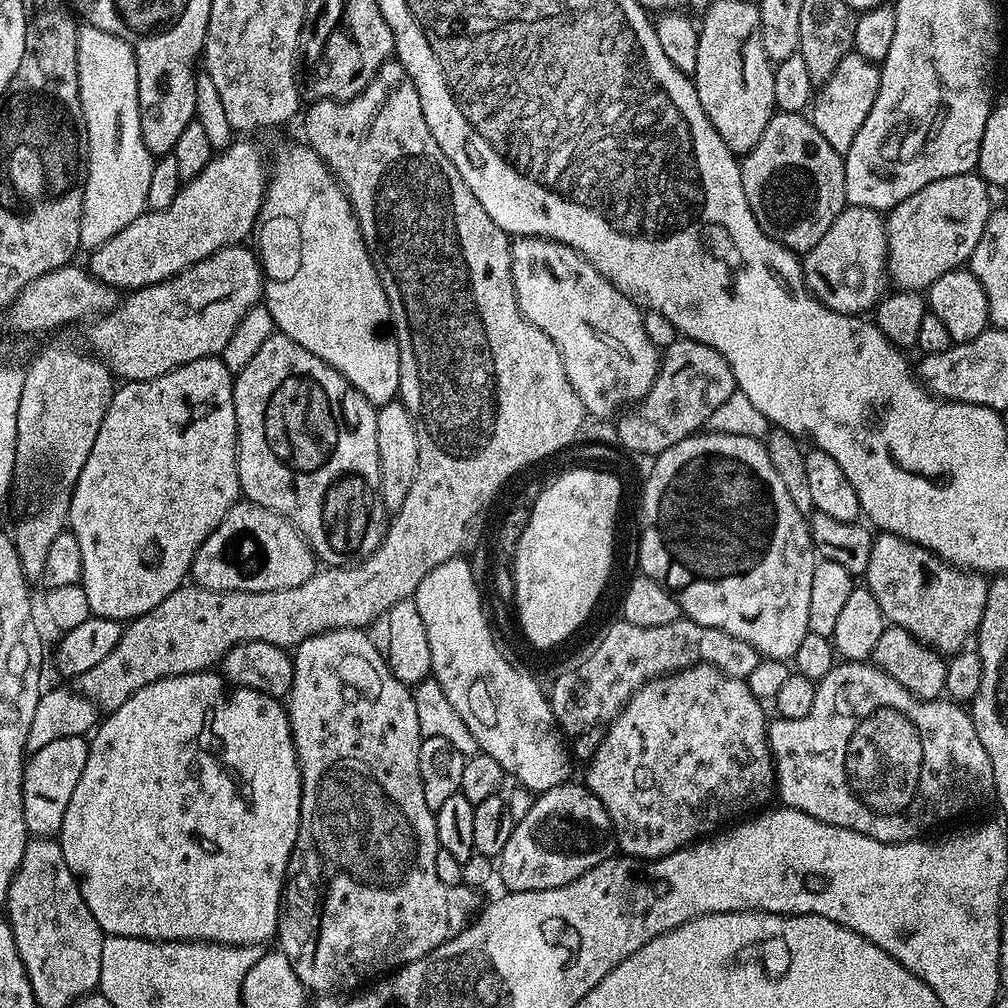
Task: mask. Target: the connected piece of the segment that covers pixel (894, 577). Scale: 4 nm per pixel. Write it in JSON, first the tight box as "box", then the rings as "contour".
{"box":[863,532,989,654],"contour":[[[880,532],[872,541],[870,550],[870,562],[866,566],[863,579],[866,581],[866,587],[878,598],[878,606],[882,606],[882,614],[889,625],[901,628],[910,633],[914,638],[918,638],[923,644],[930,648],[935,648],[941,654],[955,654],[965,647],[967,640],[971,641],[976,633],[980,631],[982,614],[986,610],[986,594],[988,593],[989,581],[983,575],[975,572],[969,572],[962,568],[955,568],[953,564],[948,564],[944,560],[939,560],[930,550],[926,550],[917,544],[911,544],[910,541],[904,540],[901,536],[895,536],[889,532]]]}

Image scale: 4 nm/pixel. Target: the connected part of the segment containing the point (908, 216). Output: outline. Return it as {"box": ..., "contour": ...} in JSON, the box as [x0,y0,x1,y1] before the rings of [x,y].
{"box":[884,172,994,292],"contour":[[[976,172],[938,178],[930,186],[922,186],[918,194],[910,194],[898,206],[887,209],[884,229],[888,232],[888,280],[909,292],[926,290],[942,274],[967,265],[974,246],[986,230],[986,222],[994,210],[988,201],[990,185]]]}

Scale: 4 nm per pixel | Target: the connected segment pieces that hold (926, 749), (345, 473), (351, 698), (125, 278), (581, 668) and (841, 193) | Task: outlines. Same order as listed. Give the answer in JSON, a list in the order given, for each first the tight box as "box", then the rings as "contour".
[{"box":[768,662,996,844],"contour":[[[871,662],[837,663],[836,667],[830,670],[830,674],[818,681],[814,706],[810,714],[806,714],[806,718],[776,718],[769,723],[768,748],[772,752],[772,765],[776,768],[775,795],[778,800],[780,796],[779,803],[783,807],[805,812],[827,824],[854,830],[858,834],[866,834],[878,842],[887,844],[905,844],[908,840],[919,840],[927,833],[924,831],[931,824],[940,824],[943,820],[956,820],[967,812],[976,812],[988,803],[991,805],[996,795],[990,754],[986,754],[982,742],[978,742],[978,730],[974,730],[969,709],[947,698],[920,700]]]},{"box":[232,330,386,568],"contour":[[[279,330],[273,331],[258,354],[246,362],[241,372],[235,373],[232,381],[234,390],[234,414],[236,415],[236,465],[238,466],[238,478],[240,479],[240,491],[253,504],[260,504],[271,512],[281,513],[284,519],[289,520],[300,531],[301,536],[312,548],[317,561],[329,568],[346,568],[359,565],[369,556],[378,551],[384,540],[386,531],[386,513],[384,503],[380,497],[380,471],[378,470],[378,430],[376,429],[376,408],[369,400],[359,392],[334,366],[322,362],[310,350],[298,346],[288,336],[284,336]]]},{"box":[276,628,482,994],"contour":[[[335,628],[329,632],[320,632],[317,636],[311,636],[295,645],[294,655],[292,656],[292,665],[294,666],[294,682],[292,689],[289,690],[286,697],[286,711],[288,713],[288,721],[290,722],[290,730],[292,731],[292,741],[294,742],[294,750],[296,757],[300,763],[300,781],[302,782],[302,798],[300,799],[300,825],[298,826],[298,838],[292,847],[292,853],[288,859],[288,865],[284,871],[284,890],[282,893],[282,907],[280,909],[280,921],[276,923],[276,936],[280,944],[279,951],[284,952],[286,958],[290,960],[290,965],[294,968],[294,973],[304,984],[304,987],[316,994],[324,994],[320,992],[348,992],[344,994],[352,994],[361,986],[369,983],[368,976],[371,978],[379,977],[381,974],[391,973],[397,968],[401,968],[403,964],[414,962],[418,958],[422,958],[426,954],[430,954],[430,950],[434,950],[438,946],[442,946],[442,942],[450,942],[450,938],[454,938],[468,927],[470,921],[477,915],[478,909],[481,907],[482,900],[479,900],[477,889],[466,888],[463,884],[455,884],[454,886],[446,886],[446,882],[442,882],[442,878],[438,878],[438,854],[441,852],[440,843],[438,842],[438,830],[436,829],[436,813],[430,806],[426,806],[426,797],[422,790],[422,774],[418,770],[418,754],[420,753],[421,734],[418,726],[418,710],[414,710],[414,698],[412,697],[413,689],[409,685],[404,684],[395,674],[388,668],[388,661],[385,653],[378,647],[374,641],[368,637],[367,631],[358,628]]]},{"box":[86,139,270,290],"contour":[[[237,139],[227,148],[217,151],[202,170],[202,174],[187,181],[174,198],[174,202],[166,206],[166,210],[144,211],[141,216],[134,218],[134,222],[130,222],[130,226],[126,226],[126,230],[114,234],[110,242],[102,242],[102,246],[91,249],[89,256],[92,257],[89,258],[88,264],[86,263],[87,271],[111,288],[135,290],[168,280],[182,270],[202,262],[202,258],[210,258],[210,254],[218,250],[247,241],[247,236],[249,239],[253,235],[270,175],[265,153],[263,156],[248,140],[251,139]]]},{"box":[550,618,762,762],"contour":[[[623,618],[617,619],[617,624],[612,624],[604,632],[604,637],[596,644],[596,649],[585,658],[581,664],[576,664],[573,668],[568,668],[559,677],[558,675],[553,679],[553,690],[550,695],[550,703],[552,706],[552,714],[556,718],[556,723],[560,726],[560,731],[564,733],[565,737],[570,741],[570,752],[577,761],[587,762],[591,760],[592,755],[598,750],[598,746],[604,741],[604,734],[607,732],[613,720],[625,706],[628,705],[628,700],[634,695],[642,685],[648,680],[654,680],[662,676],[667,676],[674,672],[681,672],[683,668],[691,668],[694,664],[709,664],[715,668],[719,668],[725,676],[730,676],[734,680],[743,680],[750,674],[750,670],[754,670],[754,666],[758,666],[758,662],[762,659],[760,652],[754,650],[754,646],[750,646],[750,642],[742,642],[742,638],[734,638],[730,634],[726,634],[722,630],[718,630],[714,626],[702,626],[698,622],[681,618],[674,622],[666,622],[666,626],[634,626],[630,622],[626,622]]]},{"box":[740,111,846,254],"contour":[[[775,111],[770,122],[766,122],[766,130],[762,130],[762,138],[758,138],[756,145],[743,153],[740,160],[742,186],[746,190],[746,202],[750,202],[750,210],[762,226],[762,230],[772,240],[786,246],[791,252],[803,254],[809,252],[822,234],[830,230],[834,218],[842,214],[846,206],[846,174],[844,173],[844,156],[818,134],[807,115],[798,112]]]}]

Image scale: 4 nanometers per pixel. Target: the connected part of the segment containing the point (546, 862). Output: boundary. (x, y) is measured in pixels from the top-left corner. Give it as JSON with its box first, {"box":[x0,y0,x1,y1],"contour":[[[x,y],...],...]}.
{"box":[496,783,617,893],"contour":[[[583,783],[559,784],[539,793],[527,811],[526,818],[516,822],[505,849],[497,859],[496,876],[509,893],[554,890],[574,882],[582,874],[608,859],[617,848],[616,832],[612,829],[610,814],[606,814],[606,806],[602,806],[602,802],[598,802],[596,795]]]}

